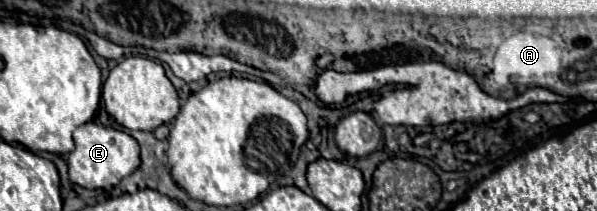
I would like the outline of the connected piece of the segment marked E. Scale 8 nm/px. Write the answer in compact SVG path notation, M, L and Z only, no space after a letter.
M85 123L73 131L73 139L75 139L75 149L67 155L69 179L85 189L115 187L121 179L137 171L137 167L141 165L139 143L125 131L97 123Z

